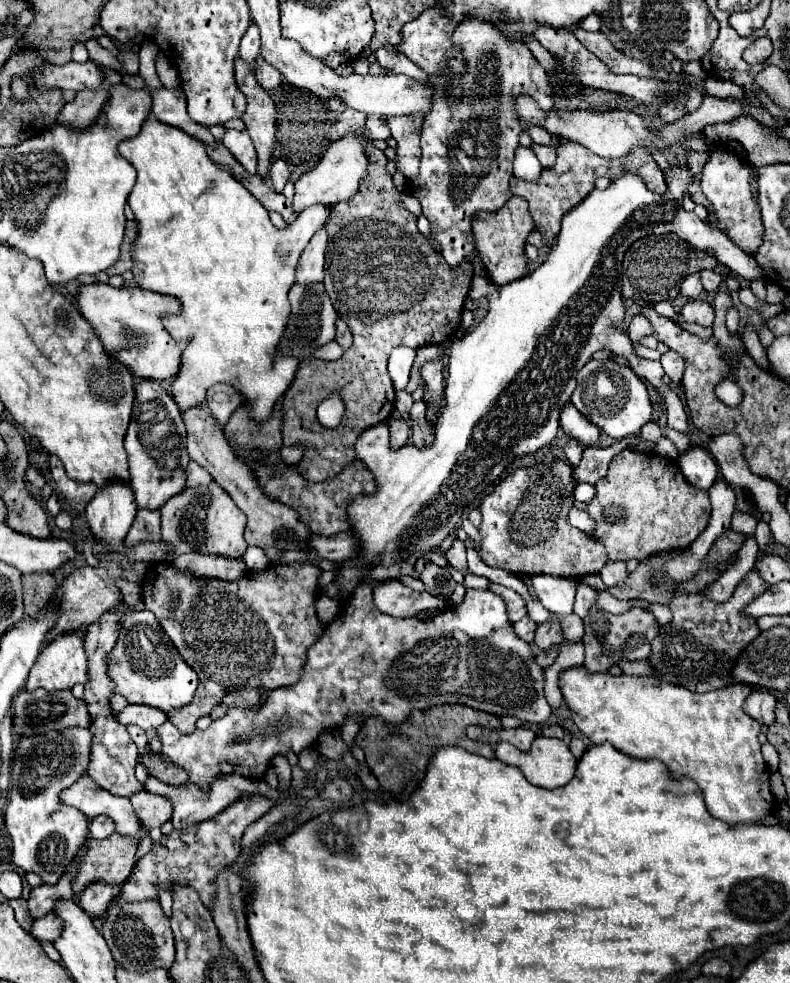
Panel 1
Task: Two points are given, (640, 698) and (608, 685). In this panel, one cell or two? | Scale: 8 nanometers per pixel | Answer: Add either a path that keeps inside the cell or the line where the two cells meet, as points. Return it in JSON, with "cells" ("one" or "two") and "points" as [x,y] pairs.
{"cells":"one","points":[[624,703]]}

